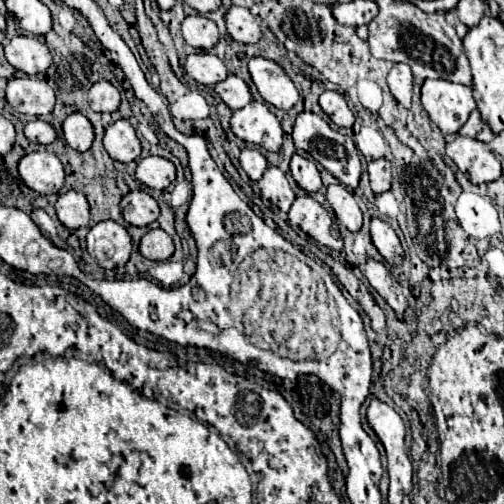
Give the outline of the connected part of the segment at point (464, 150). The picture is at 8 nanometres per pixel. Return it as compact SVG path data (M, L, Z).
M456 136L450 144L446 144L446 154L472 184L488 184L498 180L502 174L500 162L490 152L488 144L480 140Z

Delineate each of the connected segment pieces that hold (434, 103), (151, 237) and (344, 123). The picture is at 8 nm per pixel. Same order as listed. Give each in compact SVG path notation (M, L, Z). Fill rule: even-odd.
M426 80L422 84L422 106L442 134L448 136L464 126L476 102L470 86L446 80Z
M148 230L140 240L140 254L148 260L168 260L174 254L172 238L164 230Z
M332 90L322 92L320 94L320 108L340 128L350 128L354 124L354 114L348 108L344 96L338 92L332 92Z

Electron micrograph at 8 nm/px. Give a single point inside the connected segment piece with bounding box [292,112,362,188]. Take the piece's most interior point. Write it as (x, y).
(337, 153)

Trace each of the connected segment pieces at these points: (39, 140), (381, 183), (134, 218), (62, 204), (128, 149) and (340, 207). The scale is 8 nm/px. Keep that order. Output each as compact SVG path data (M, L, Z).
M32 120L32 122L28 122L24 126L24 136L28 138L30 144L42 144L42 146L46 146L46 144L54 142L56 132L54 132L54 128L48 122L44 122L44 120Z
M380 158L380 160L372 160L368 164L368 174L370 174L370 186L376 194L382 194L386 190L390 190L390 162Z
M128 192L120 202L122 216L132 226L148 226L160 214L156 200L146 192Z
M70 190L66 194L62 194L54 206L56 210L56 216L58 220L70 228L70 230L76 230L76 228L82 228L82 226L88 226L88 220L90 220L90 210L88 210L88 200L82 192L76 192L76 190Z
M116 120L106 128L104 148L116 162L132 162L140 156L140 140L128 120Z
M342 184L328 186L326 200L332 206L332 210L334 210L336 218L340 220L340 224L344 224L350 232L358 232L362 228L362 212L360 212L360 206L354 200L354 196Z

